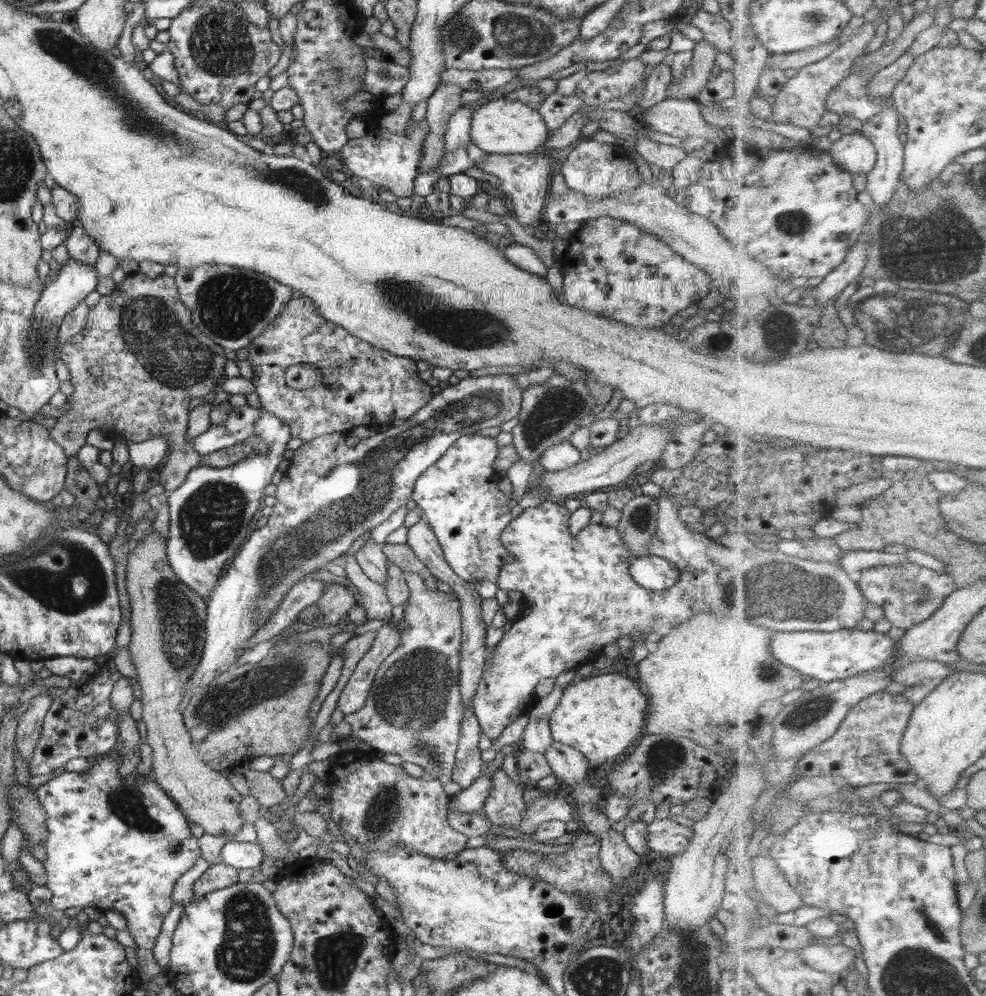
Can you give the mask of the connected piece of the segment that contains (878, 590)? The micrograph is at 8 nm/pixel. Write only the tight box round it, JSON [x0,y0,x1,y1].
[857,563,959,632]

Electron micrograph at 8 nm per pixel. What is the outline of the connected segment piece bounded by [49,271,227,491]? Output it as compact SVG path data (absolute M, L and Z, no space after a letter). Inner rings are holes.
M139 271L126 275L114 292L108 292L108 296L103 296L91 307L84 328L60 347L58 357L70 371L70 382L75 390L67 398L72 409L68 412L63 410L63 415L49 430L49 436L66 451L68 457L76 455L86 444L90 430L100 430L108 439L122 436L139 443L163 436L168 441L170 455L160 469L158 483L166 491L179 488L192 469L200 468L202 455L196 452L193 440L186 437L188 414L191 412L188 404L192 398L202 398L220 389L227 379L224 373L227 358L224 348L210 340L192 322L188 307L180 301L174 277L164 274L158 278L148 278ZM92 366L100 366L102 374L92 376L88 371Z

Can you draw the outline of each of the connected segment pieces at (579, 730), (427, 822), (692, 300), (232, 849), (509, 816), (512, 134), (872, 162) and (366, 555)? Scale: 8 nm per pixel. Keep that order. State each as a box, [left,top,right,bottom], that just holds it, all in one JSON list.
[[549,670,647,765],[328,758,468,859],[560,216,716,328],[221,841,264,869],[481,768,525,830],[469,98,551,155],[830,131,879,174],[354,542,391,585]]

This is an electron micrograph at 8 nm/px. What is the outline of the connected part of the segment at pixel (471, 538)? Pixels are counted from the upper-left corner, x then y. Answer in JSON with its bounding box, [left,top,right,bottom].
[412,432,514,583]

